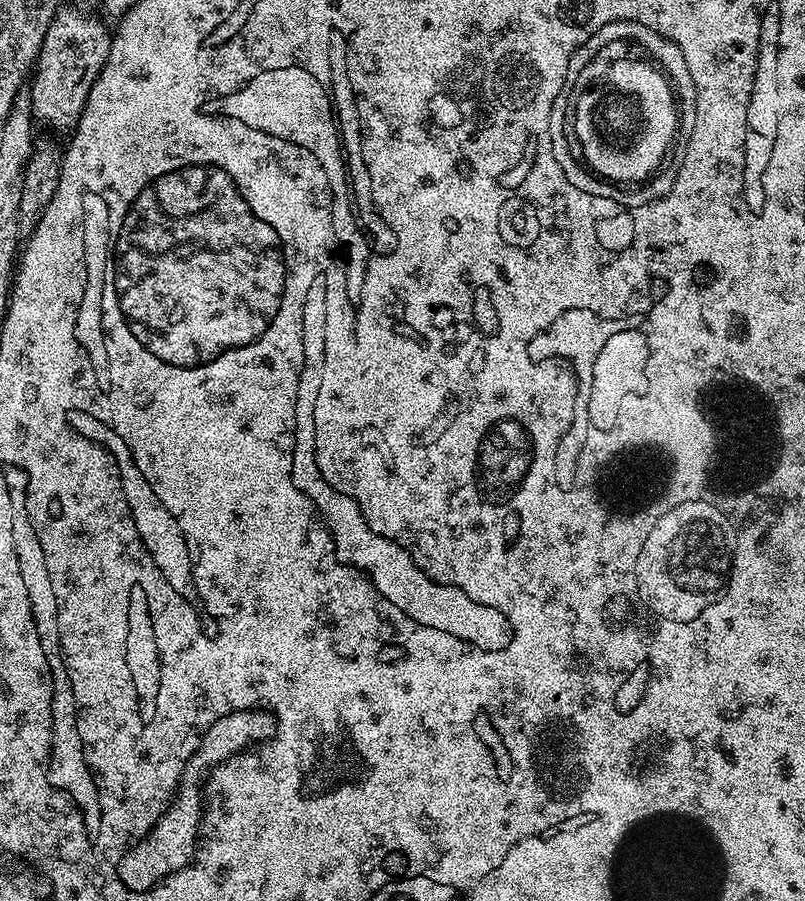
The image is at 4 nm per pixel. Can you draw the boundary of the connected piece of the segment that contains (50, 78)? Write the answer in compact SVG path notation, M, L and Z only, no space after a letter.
M61 7L53 15L42 38L40 54L36 58L34 75L30 80L33 117L37 121L42 120L46 127L53 128L56 132L67 133L75 129L111 45L110 28L98 17L91 16L88 12L79 12L76 8Z

